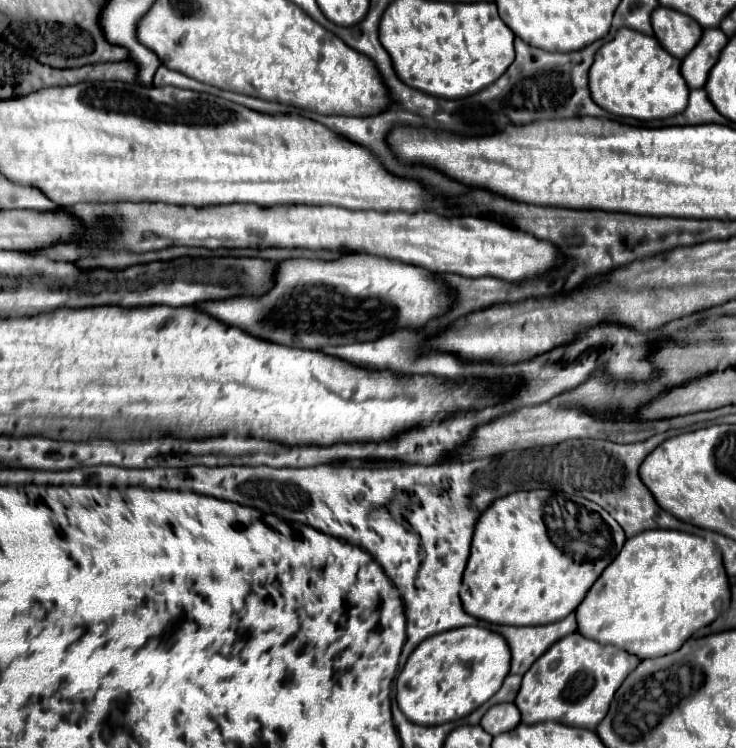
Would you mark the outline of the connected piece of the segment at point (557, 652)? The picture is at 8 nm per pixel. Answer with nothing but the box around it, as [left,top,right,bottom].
[515,633,641,731]

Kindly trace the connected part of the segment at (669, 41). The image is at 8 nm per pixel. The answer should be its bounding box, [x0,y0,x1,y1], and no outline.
[651,7,703,59]

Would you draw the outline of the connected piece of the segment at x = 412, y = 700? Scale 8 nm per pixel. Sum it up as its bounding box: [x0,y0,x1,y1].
[397,627,509,725]

